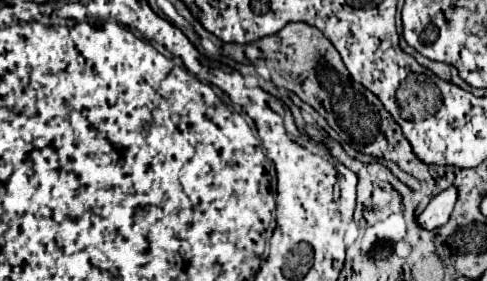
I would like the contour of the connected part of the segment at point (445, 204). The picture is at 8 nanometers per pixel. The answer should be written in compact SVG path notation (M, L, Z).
M449 187L445 191L441 191L439 195L435 195L427 209L419 215L419 225L425 227L425 229L437 229L441 225L447 223L447 217L451 215L453 207L455 207L455 201L457 201L457 189L455 187Z

